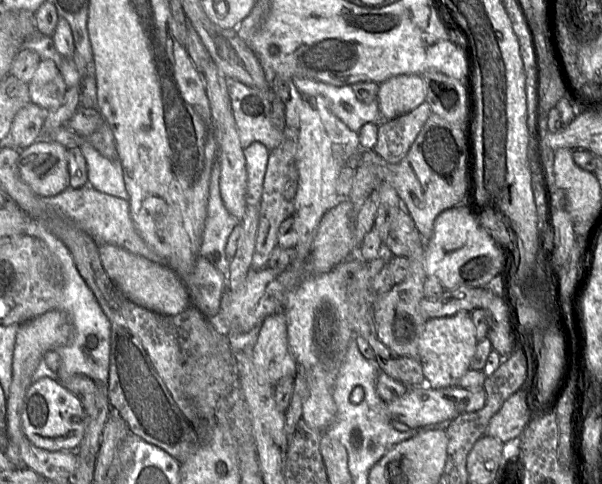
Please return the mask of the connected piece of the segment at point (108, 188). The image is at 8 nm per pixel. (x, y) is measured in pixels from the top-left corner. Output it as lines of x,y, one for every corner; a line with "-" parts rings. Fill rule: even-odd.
91,144
81,145
88,169
88,185
95,190
129,201
120,160
110,160

